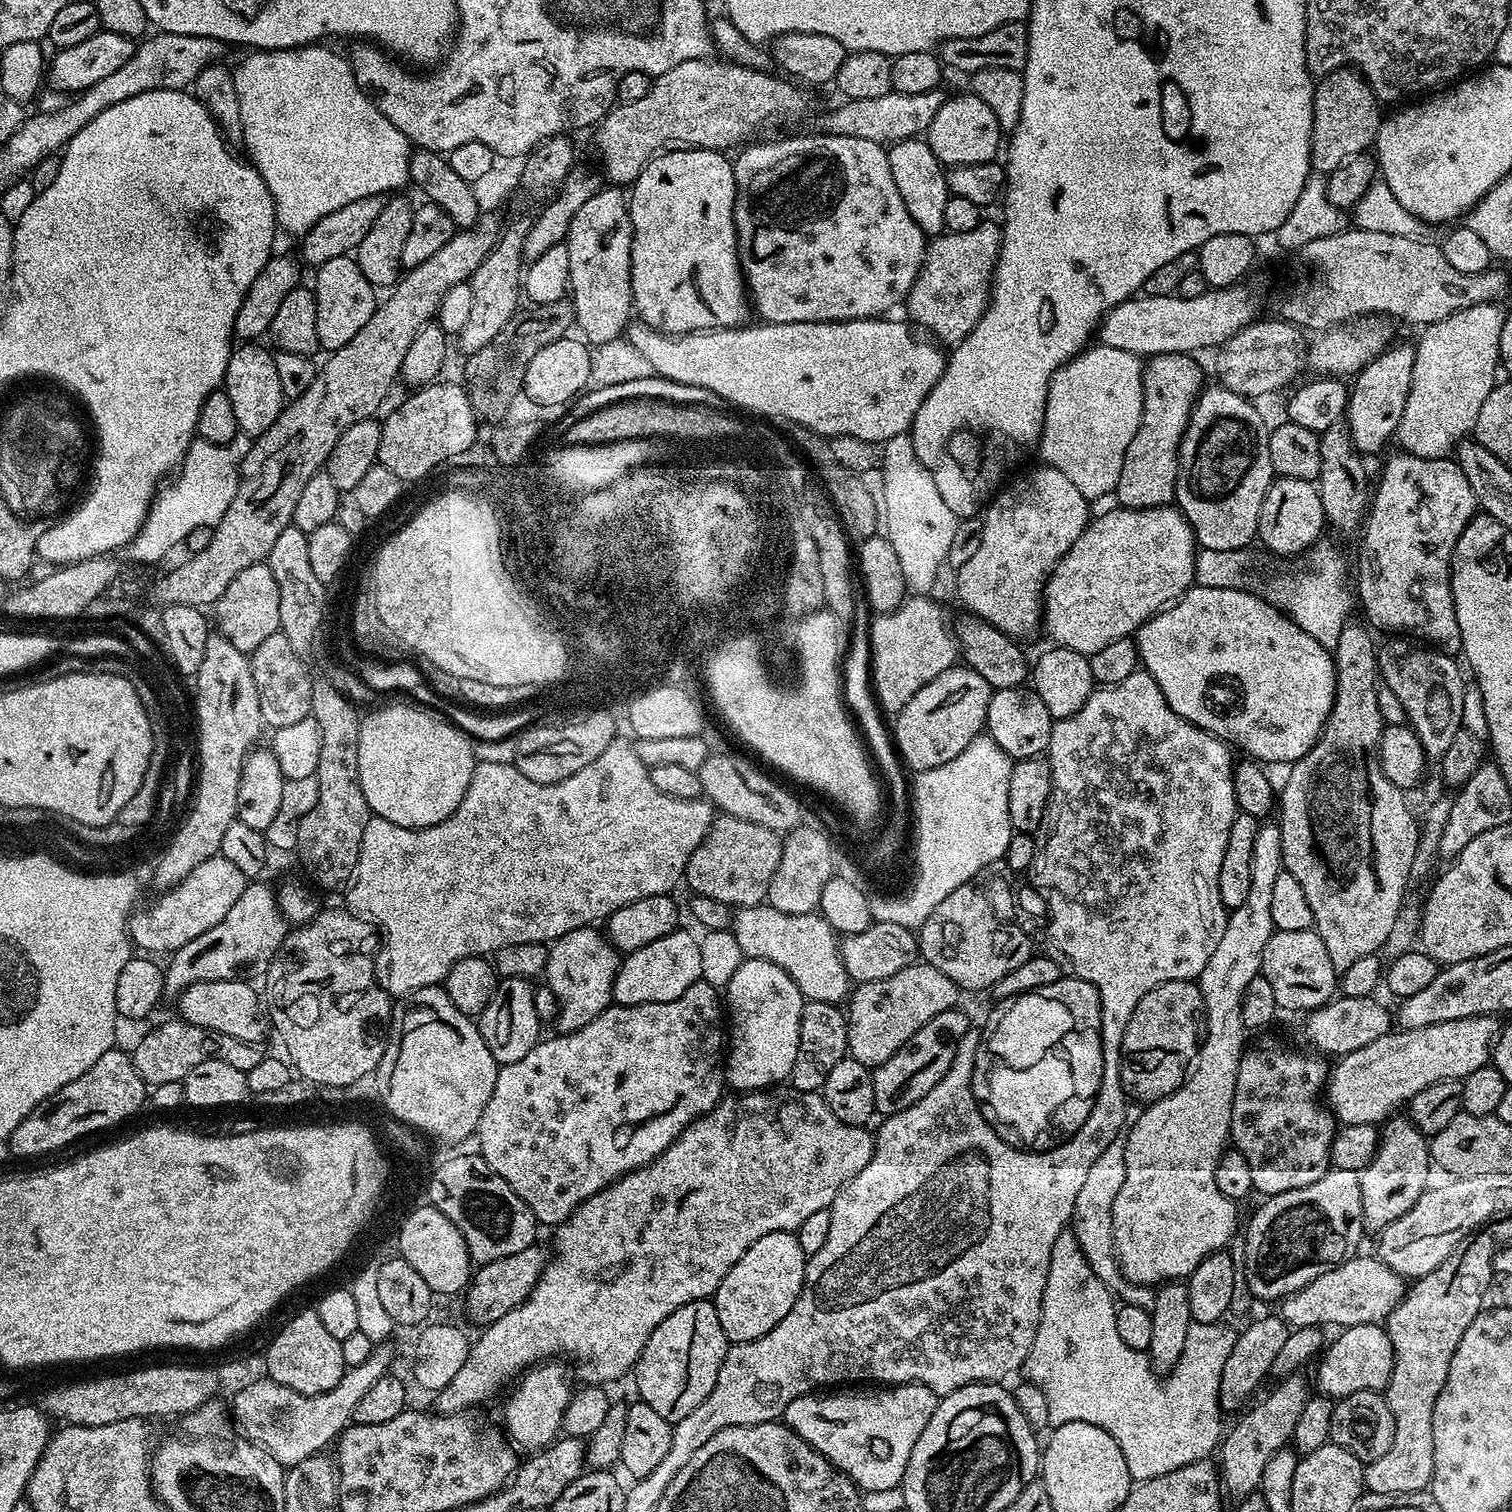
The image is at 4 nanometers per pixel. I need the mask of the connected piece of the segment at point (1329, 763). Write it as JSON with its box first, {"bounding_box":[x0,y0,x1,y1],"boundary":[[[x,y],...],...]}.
{"bounding_box":[1278,626,1421,974],"boundary":[[[1349,626],[1342,630],[1342,634],[1338,638],[1336,647],[1334,649],[1334,659],[1336,662],[1336,697],[1332,703],[1332,709],[1328,715],[1328,721],[1324,723],[1324,728],[1320,731],[1320,737],[1314,742],[1314,746],[1308,753],[1305,754],[1301,760],[1296,761],[1287,769],[1288,781],[1284,784],[1284,792],[1279,793],[1278,796],[1278,823],[1280,825],[1280,837],[1282,838],[1282,858],[1284,859],[1282,868],[1283,871],[1294,874],[1294,878],[1298,878],[1298,883],[1302,885],[1303,892],[1306,893],[1306,899],[1310,901],[1310,914],[1314,914],[1314,931],[1320,935],[1323,944],[1326,945],[1326,954],[1330,954],[1330,962],[1334,962],[1334,970],[1337,974],[1346,971],[1353,962],[1358,962],[1358,958],[1366,958],[1367,956],[1379,953],[1385,947],[1387,940],[1390,938],[1390,932],[1394,927],[1394,922],[1399,916],[1400,909],[1405,906],[1406,898],[1404,898],[1404,891],[1408,888],[1408,882],[1413,879],[1412,867],[1414,866],[1414,856],[1416,847],[1419,844],[1419,836],[1421,825],[1418,823],[1417,817],[1412,817],[1410,809],[1404,805],[1405,793],[1396,785],[1390,783],[1384,777],[1384,773],[1376,770],[1373,771],[1370,783],[1372,783],[1372,790],[1374,790],[1374,814],[1376,816],[1376,829],[1374,829],[1374,860],[1354,860],[1350,856],[1346,856],[1344,860],[1344,840],[1336,840],[1336,860],[1310,860],[1310,822],[1316,824],[1316,816],[1322,812],[1334,812],[1338,814],[1338,818],[1356,818],[1358,824],[1364,824],[1368,818],[1368,802],[1366,802],[1366,794],[1368,794],[1368,786],[1366,786],[1366,769],[1370,767],[1368,759],[1375,757],[1378,752],[1378,745],[1380,742],[1380,735],[1384,733],[1386,727],[1386,719],[1380,713],[1380,696],[1376,693],[1376,684],[1378,688],[1378,669],[1376,666],[1376,649],[1378,647],[1377,641],[1372,641],[1373,633],[1367,627],[1355,628]]]}

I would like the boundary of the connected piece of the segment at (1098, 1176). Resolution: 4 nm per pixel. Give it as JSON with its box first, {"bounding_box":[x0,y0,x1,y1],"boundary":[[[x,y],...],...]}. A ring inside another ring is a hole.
{"bounding_box":[1070,1139,1126,1286],"boundary":[[[1123,1139],[1110,1142],[1106,1150],[1090,1166],[1082,1191],[1078,1193],[1078,1202],[1074,1202],[1074,1210],[1070,1221],[1071,1231],[1076,1233],[1078,1246],[1086,1258],[1086,1262],[1103,1284],[1115,1286],[1121,1283],[1120,1263],[1116,1261],[1116,1247],[1112,1237],[1112,1211],[1114,1198],[1118,1198],[1118,1190],[1122,1190],[1122,1182],[1126,1178],[1126,1162],[1124,1161]]]}

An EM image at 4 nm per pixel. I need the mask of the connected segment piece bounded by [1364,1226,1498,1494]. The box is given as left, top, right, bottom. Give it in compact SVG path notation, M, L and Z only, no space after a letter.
M1492 1226L1479 1229L1452 1252L1450 1258L1442 1262L1442 1266L1419 1277L1413 1283L1416 1285L1407 1289L1404 1299L1388 1315L1386 1327L1394 1346L1394 1370L1390 1374L1386 1399L1390 1414L1394 1414L1394 1442L1390 1442L1390 1450L1386 1450L1382 1458L1371 1461L1365 1467L1364 1487L1367 1491L1374 1494L1412 1494L1423 1492L1431 1485L1434 1474L1434 1406L1438 1402L1438 1394L1442 1394L1442 1386L1446 1386L1446 1374L1450 1374L1450 1358L1454 1358L1454 1350L1458 1350L1458 1342L1462 1342L1466 1326L1470 1326L1470 1322L1474 1322L1474 1318L1485 1307L1484 1295L1487 1294L1488 1287L1491 1284L1493 1287L1492 1259L1497 1247L1496 1232Z

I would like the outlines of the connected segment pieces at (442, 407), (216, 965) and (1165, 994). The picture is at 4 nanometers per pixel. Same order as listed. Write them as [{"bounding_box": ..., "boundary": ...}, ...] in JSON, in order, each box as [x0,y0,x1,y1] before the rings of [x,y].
[{"bounding_box":[378,382,478,482],"boundary":[[[433,382],[419,387],[409,400],[404,400],[388,417],[383,417],[380,425],[380,454],[378,464],[393,471],[403,482],[420,480],[428,476],[439,464],[452,460],[455,456],[463,457],[467,449],[476,440],[476,424],[478,413],[472,407],[472,400],[468,396],[467,387],[463,383],[440,384]]]},{"bounding_box":[164,882,290,997],"boundary":[[[260,882],[249,883],[242,890],[238,897],[238,902],[230,906],[226,913],[226,918],[218,922],[218,926],[210,926],[206,934],[198,934],[194,942],[186,942],[176,952],[171,953],[169,964],[166,964],[164,973],[164,990],[169,997],[179,997],[185,988],[189,988],[194,982],[218,982],[219,980],[248,980],[256,976],[263,977],[268,971],[270,962],[274,958],[276,951],[282,946],[285,936],[290,931],[290,925],[280,913],[280,901],[274,888],[268,884],[256,884]]]},{"bounding_box":[1120,982,1204,1106],"boundary":[[[1166,982],[1134,1006],[1120,1047],[1120,1081],[1129,1101],[1147,1106],[1174,1094],[1184,1085],[1202,1043],[1204,999],[1199,983]]]}]

